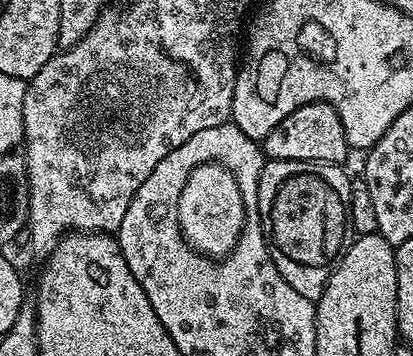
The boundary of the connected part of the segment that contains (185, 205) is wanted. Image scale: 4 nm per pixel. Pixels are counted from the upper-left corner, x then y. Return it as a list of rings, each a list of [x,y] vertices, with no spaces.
[[[220,162],[197,166],[180,194],[177,216],[180,229],[193,250],[208,258],[218,259],[228,255],[245,224],[242,194],[234,175]]]

